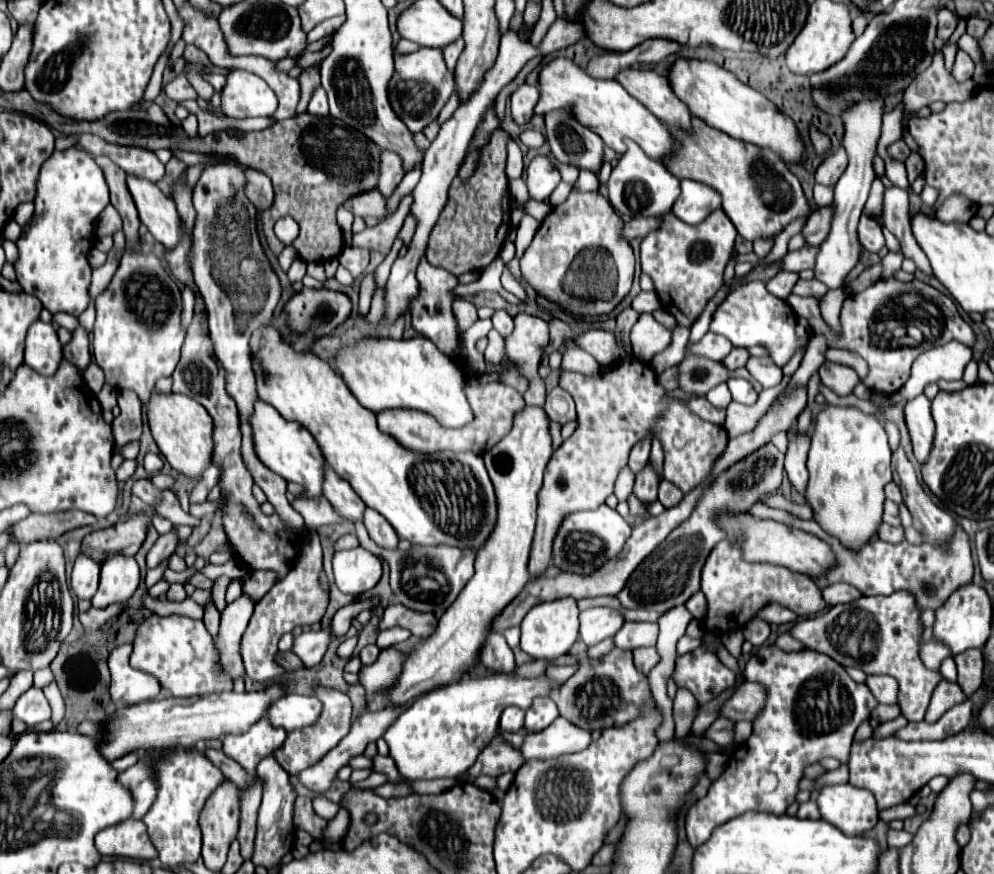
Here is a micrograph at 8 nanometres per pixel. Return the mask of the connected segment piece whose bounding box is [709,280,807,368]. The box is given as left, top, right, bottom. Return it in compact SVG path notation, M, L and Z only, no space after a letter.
M749 282L741 288L735 288L717 308L713 314L709 332L725 336L733 346L749 348L749 346L763 346L769 352L769 358L781 368L785 366L795 352L807 350L807 338L797 338L795 334L797 316L787 306L785 300L779 300L777 296L769 294L765 288L765 282Z

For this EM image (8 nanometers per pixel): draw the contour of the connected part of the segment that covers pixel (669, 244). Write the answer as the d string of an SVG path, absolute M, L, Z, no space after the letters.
M721 208L713 210L707 220L695 226L689 226L667 212L661 216L659 228L643 238L643 272L653 278L663 308L675 316L677 324L691 326L705 304L723 286L723 270L733 254L735 238L737 230Z

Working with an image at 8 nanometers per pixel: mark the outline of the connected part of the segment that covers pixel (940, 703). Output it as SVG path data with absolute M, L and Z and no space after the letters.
M941 680L937 684L937 688L933 690L933 698L931 698L931 704L927 708L927 714L925 714L925 722L937 722L951 706L959 704L965 700L965 694L963 690L957 686L957 684L951 684L947 680Z

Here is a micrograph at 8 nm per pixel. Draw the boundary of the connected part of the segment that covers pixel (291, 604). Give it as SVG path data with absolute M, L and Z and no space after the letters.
M311 532L303 546L301 552L289 570L289 574L279 580L263 598L257 602L255 614L249 622L249 628L245 630L243 638L243 658L245 658L245 670L247 676L253 682L275 682L281 676L287 674L287 670L275 660L277 656L277 644L285 632L291 632L295 626L303 624L315 624L321 622L327 602L329 602L329 592L321 586L321 570L323 570L323 554L321 554L321 544L319 536Z

